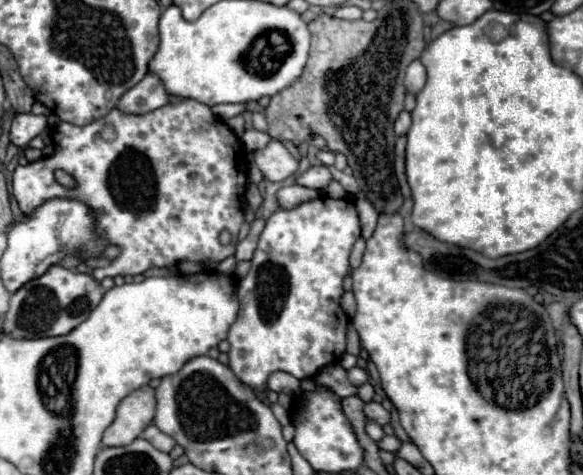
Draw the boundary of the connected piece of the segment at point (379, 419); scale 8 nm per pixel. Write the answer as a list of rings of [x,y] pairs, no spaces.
[[[375,401],[365,403],[365,405],[363,405],[363,413],[365,413],[365,417],[367,417],[369,421],[375,421],[375,423],[379,423],[379,425],[389,423],[389,413],[387,413],[379,403],[375,403]]]

